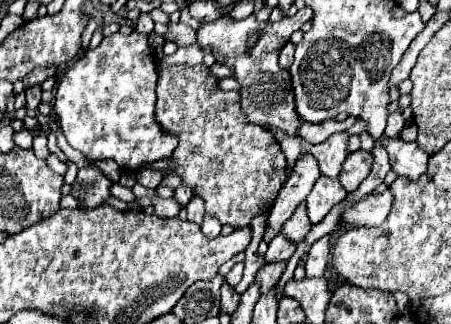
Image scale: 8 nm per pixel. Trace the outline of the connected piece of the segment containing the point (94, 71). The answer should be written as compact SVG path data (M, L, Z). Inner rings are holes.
M114 33L104 37L96 49L88 49L72 69L68 69L56 89L54 111L58 115L58 123L62 127L68 143L78 149L90 163L102 159L114 159L122 169L136 171L144 165L150 165L160 159L170 159L178 145L178 137L162 131L158 121L154 119L156 105L156 55L148 45L148 35L144 33Z

